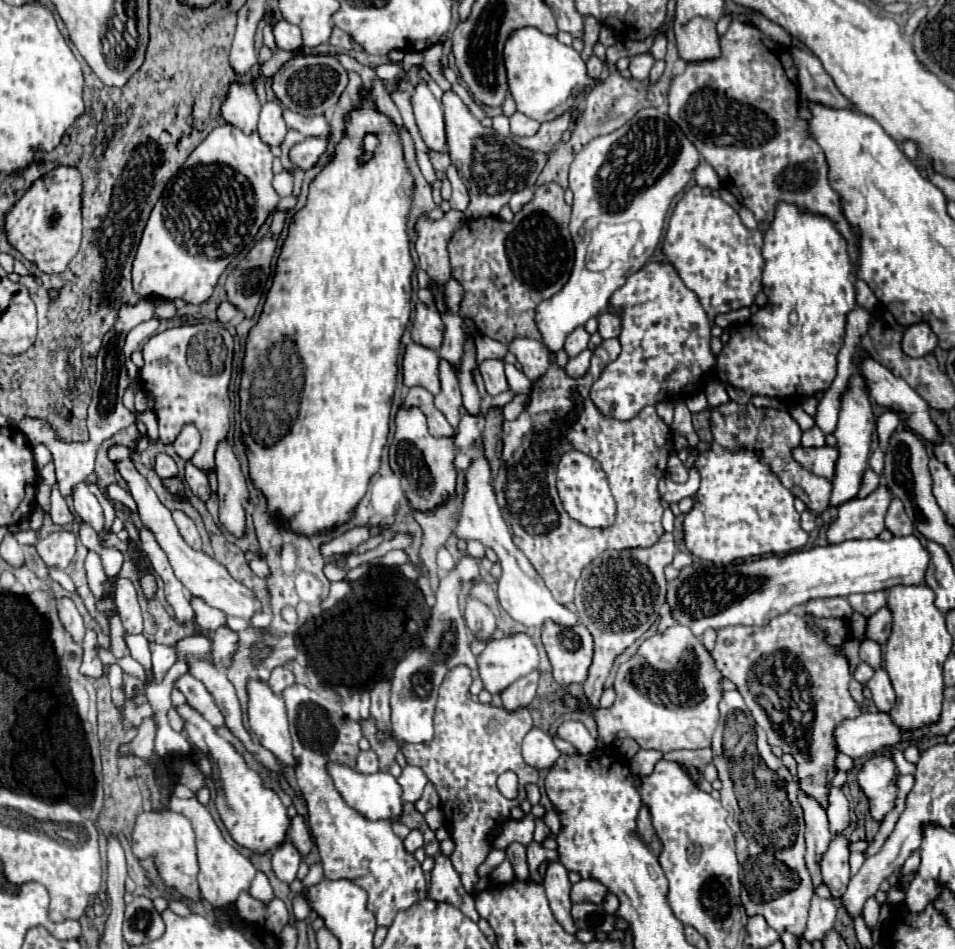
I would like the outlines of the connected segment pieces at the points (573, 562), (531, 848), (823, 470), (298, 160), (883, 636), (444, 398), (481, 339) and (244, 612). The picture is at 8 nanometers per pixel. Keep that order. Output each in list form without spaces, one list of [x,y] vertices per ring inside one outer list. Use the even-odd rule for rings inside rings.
[[[601,372],[585,374],[581,378],[571,378],[569,374],[551,374],[547,378],[539,378],[539,382],[533,382],[525,412],[513,422],[507,420],[503,422],[503,464],[507,476],[505,482],[495,482],[497,502],[501,506],[501,514],[509,526],[515,546],[529,558],[529,562],[533,564],[533,568],[543,578],[543,582],[547,584],[547,588],[551,590],[553,598],[559,604],[573,602],[575,584],[583,568],[589,562],[593,562],[597,556],[601,556],[601,552],[609,548],[615,550],[647,548],[653,546],[663,536],[663,524],[661,524],[663,506],[661,506],[661,496],[657,492],[657,482],[661,476],[665,476],[667,458],[669,458],[669,438],[673,448],[673,432],[657,416],[655,406],[645,406],[631,420],[615,420],[611,416],[605,416],[589,396],[591,384],[599,380],[599,376]],[[569,450],[579,450],[595,458],[601,464],[603,472],[609,476],[609,486],[617,502],[617,522],[611,528],[589,530],[579,522],[573,522],[565,514],[555,490],[555,468],[561,456]]]
[[[531,842],[531,844],[527,846],[527,864],[529,864],[529,874],[531,874],[531,878],[533,878],[535,882],[541,882],[541,876],[539,876],[537,868],[539,868],[547,858],[555,858],[555,854],[549,852],[549,850],[545,850],[545,848],[543,848],[541,844],[537,844],[537,842]]]
[[[799,446],[793,450],[793,458],[801,462],[809,472],[823,476],[827,480],[835,478],[835,464],[839,458],[839,450],[833,446],[823,446],[823,448],[803,448]]]
[[[307,138],[305,142],[301,142],[301,144],[291,148],[289,158],[299,168],[309,170],[309,168],[313,168],[319,162],[319,158],[321,158],[321,154],[325,150],[327,150],[327,140],[325,138]]]
[[[883,606],[877,614],[869,616],[869,620],[867,620],[867,638],[883,644],[883,642],[887,642],[887,638],[891,634],[891,626],[893,626],[891,610],[887,606]]]
[[[441,358],[439,362],[439,380],[441,380],[441,392],[435,398],[437,408],[447,416],[447,420],[457,428],[459,424],[459,410],[461,408],[461,392],[457,386],[457,376],[449,362]]]
[[[475,334],[475,346],[477,346],[477,362],[483,362],[487,358],[497,358],[497,360],[503,360],[505,352],[507,352],[507,346],[493,340],[493,338],[487,338],[483,334]]]
[[[113,446],[109,450],[109,458],[117,464],[117,470],[121,472],[121,476],[127,480],[129,484],[129,492],[135,498],[137,506],[139,506],[139,518],[143,522],[143,526],[149,526],[155,532],[155,538],[159,542],[159,546],[165,550],[173,572],[177,576],[177,580],[187,588],[187,592],[191,596],[197,596],[201,600],[205,600],[205,604],[223,610],[227,616],[239,616],[245,620],[251,620],[253,614],[257,614],[261,610],[259,600],[253,596],[253,592],[249,588],[245,588],[241,582],[233,580],[231,574],[225,570],[225,566],[221,566],[219,562],[215,562],[211,556],[207,556],[205,552],[195,552],[191,550],[183,538],[179,536],[179,530],[171,518],[171,512],[159,502],[157,494],[153,492],[153,488],[147,484],[147,480],[135,470],[133,462],[131,462],[131,450],[125,446]]]

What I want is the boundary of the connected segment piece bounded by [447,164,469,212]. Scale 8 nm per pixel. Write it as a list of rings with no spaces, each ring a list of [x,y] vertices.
[[[453,164],[447,168],[447,178],[449,178],[451,186],[453,186],[453,194],[451,194],[451,198],[449,198],[449,204],[451,204],[453,210],[461,210],[461,212],[463,212],[463,210],[467,208],[467,204],[469,204],[469,196],[467,196],[465,184],[463,184],[463,180],[459,178],[457,168],[455,168]]]

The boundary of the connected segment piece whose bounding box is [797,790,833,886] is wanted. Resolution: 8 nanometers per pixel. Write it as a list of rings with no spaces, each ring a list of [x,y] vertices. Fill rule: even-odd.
[[[799,790],[799,804],[803,808],[803,816],[805,816],[805,842],[807,842],[807,868],[811,872],[811,878],[815,882],[815,886],[821,882],[821,872],[819,872],[819,860],[821,854],[827,850],[829,840],[831,840],[831,830],[829,830],[829,820],[825,810],[821,808],[821,804],[809,796],[807,792]]]

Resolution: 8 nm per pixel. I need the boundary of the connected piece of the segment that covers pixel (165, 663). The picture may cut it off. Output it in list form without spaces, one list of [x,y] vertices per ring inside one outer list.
[[[151,642],[151,654],[153,654],[153,674],[155,674],[155,682],[157,682],[177,662],[179,656],[177,656],[175,648],[163,646],[163,644],[155,644],[155,642]]]

